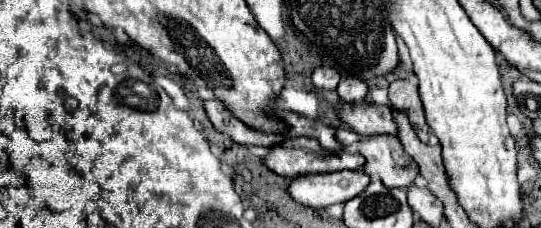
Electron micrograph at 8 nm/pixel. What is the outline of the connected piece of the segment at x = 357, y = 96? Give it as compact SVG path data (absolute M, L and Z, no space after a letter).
M346 78L338 84L338 96L346 102L354 102L354 100L362 100L366 96L366 82L360 80L360 78Z

